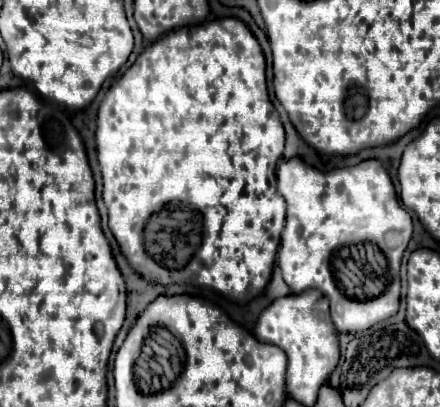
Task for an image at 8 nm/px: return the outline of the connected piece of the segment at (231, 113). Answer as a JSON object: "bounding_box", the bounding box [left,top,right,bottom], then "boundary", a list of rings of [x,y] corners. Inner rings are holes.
{"bounding_box":[96,18,286,300],"boundary":[[[220,18],[220,20],[212,20],[201,26],[184,26],[184,28],[172,30],[164,38],[146,46],[144,52],[138,56],[138,60],[132,64],[132,68],[128,68],[126,74],[120,80],[116,80],[112,84],[112,88],[106,92],[96,120],[96,150],[100,170],[102,170],[102,180],[104,180],[102,198],[108,208],[108,218],[110,218],[108,226],[110,226],[118,246],[120,246],[122,254],[126,256],[128,264],[142,278],[146,278],[146,280],[152,278],[152,282],[156,282],[156,272],[148,272],[148,268],[146,268],[146,262],[152,258],[154,262],[158,262],[160,266],[166,266],[166,270],[170,270],[174,274],[174,278],[162,278],[164,284],[204,284],[204,286],[212,286],[212,288],[220,290],[222,294],[226,294],[234,300],[256,298],[268,284],[268,280],[272,276],[276,252],[280,246],[280,234],[285,225],[286,202],[282,202],[282,196],[276,190],[276,166],[278,166],[278,160],[284,150],[284,126],[280,122],[276,108],[272,106],[272,102],[268,98],[264,70],[266,70],[266,62],[264,62],[262,48],[258,44],[258,40],[252,36],[252,32],[248,30],[248,26],[238,18]],[[168,206],[178,208],[176,218],[172,216],[172,224],[164,224],[162,232],[156,226],[158,232],[154,232],[154,236],[148,236],[148,232],[144,228],[148,218],[152,214],[160,212],[160,208],[168,208]],[[168,232],[174,234],[174,246],[168,246],[168,236],[170,236]]]}

